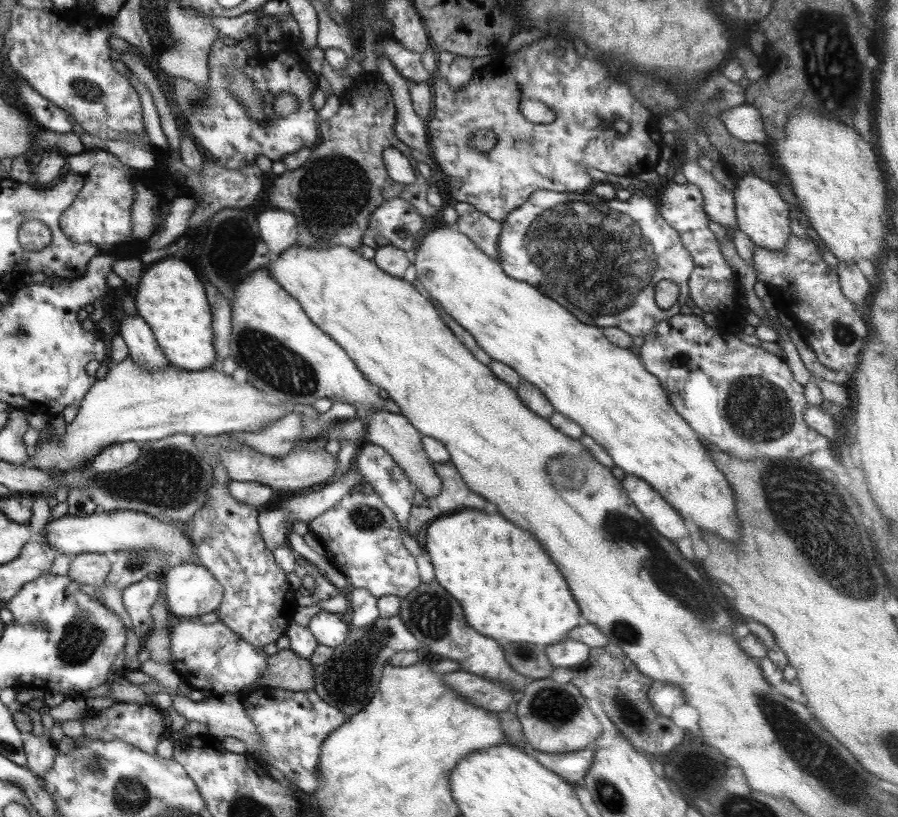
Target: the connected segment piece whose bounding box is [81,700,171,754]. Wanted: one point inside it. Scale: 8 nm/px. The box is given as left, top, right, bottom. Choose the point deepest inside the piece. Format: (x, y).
(138, 725)

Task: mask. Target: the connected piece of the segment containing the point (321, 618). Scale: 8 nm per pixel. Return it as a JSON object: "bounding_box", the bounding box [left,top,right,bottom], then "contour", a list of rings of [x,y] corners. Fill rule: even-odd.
{"bounding_box":[306,611,347,649],"contour":[[[320,611],[315,614],[306,626],[315,637],[318,645],[334,649],[345,640],[347,636],[347,624],[341,621],[339,615]]]}

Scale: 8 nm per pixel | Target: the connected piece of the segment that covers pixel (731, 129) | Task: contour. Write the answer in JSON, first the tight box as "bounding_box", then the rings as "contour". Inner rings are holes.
{"bounding_box":[718,104,769,144],"contour":[[[744,104],[731,108],[731,110],[721,111],[718,118],[727,133],[736,140],[766,144],[769,141],[763,129],[761,113],[753,106]]]}

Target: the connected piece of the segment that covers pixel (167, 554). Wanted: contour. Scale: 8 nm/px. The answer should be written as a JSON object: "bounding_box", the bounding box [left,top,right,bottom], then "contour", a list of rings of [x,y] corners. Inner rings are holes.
{"bounding_box":[41,510,195,564],"contour":[[[117,510],[69,516],[67,514],[59,519],[50,519],[45,529],[45,536],[41,536],[51,550],[57,554],[77,555],[95,553],[112,556],[125,551],[157,551],[161,557],[167,559],[166,564],[190,563],[195,561],[193,546],[189,537],[180,529],[173,527],[172,523],[149,518],[141,512],[131,510]]]}

